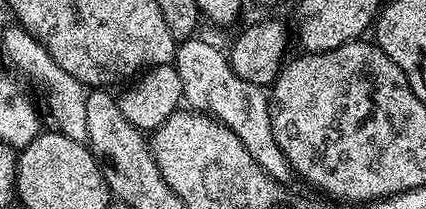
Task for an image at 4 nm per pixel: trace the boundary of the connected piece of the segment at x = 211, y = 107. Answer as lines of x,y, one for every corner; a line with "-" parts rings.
201,36
188,38
177,43
172,63
180,76
182,97
187,107
200,114
209,114
240,136
240,144
248,148
252,160
268,176
277,182
289,184
295,181
294,170
288,164
284,152
280,152
280,144
276,144
276,136
272,136
272,120
270,119
270,100
267,91
256,84
248,84
248,80
240,80
232,72
229,59
210,42
205,42

